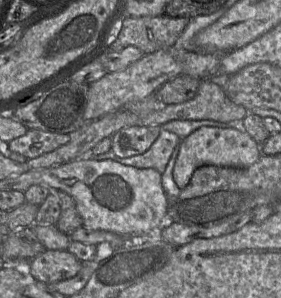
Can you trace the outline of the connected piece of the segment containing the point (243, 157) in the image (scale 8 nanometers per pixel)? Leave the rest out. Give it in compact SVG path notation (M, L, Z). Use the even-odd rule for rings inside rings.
M203 126L179 143L179 152L173 168L173 179L182 190L189 183L195 169L203 165L247 168L262 156L261 145L244 131L233 128Z

